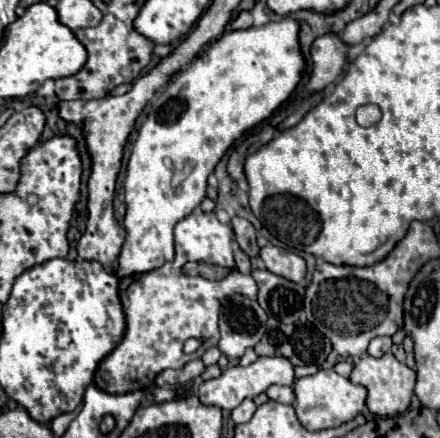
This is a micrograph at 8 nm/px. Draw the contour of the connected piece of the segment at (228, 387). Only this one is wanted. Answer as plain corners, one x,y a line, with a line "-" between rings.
259,357
255,363
241,367
229,367
225,369
217,379
209,379
203,381
199,387
199,399
205,405
217,405
221,409
235,409
243,399
253,399
259,393
263,393
269,385
293,385
295,381
295,369
291,365
291,361
287,361
285,357

